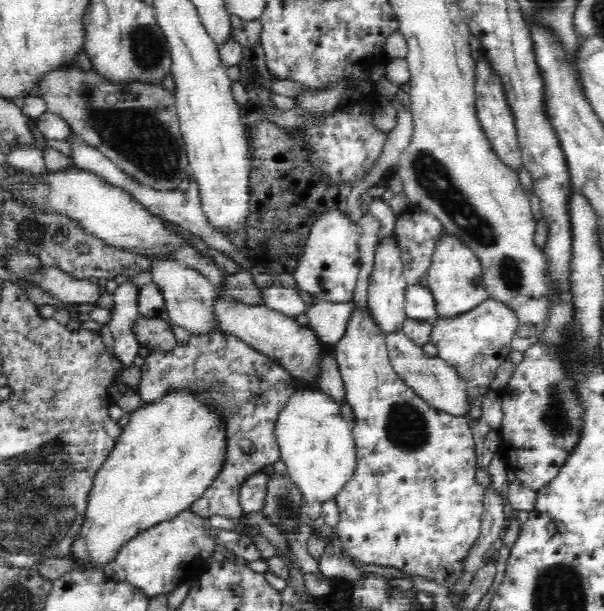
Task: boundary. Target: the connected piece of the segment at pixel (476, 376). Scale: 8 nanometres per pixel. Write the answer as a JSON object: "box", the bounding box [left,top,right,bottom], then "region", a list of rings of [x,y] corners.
{"box":[430,298,518,404],"region":[[[486,298],[476,308],[456,318],[435,318],[430,334],[430,342],[438,349],[437,356],[454,367],[468,387],[470,404],[476,396],[484,396],[490,390],[490,382],[495,378],[496,369],[508,359],[510,343],[518,326],[516,311],[505,302]]]}

